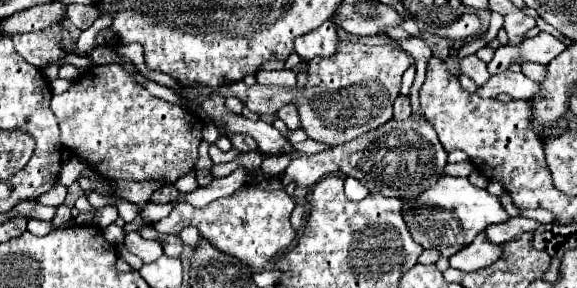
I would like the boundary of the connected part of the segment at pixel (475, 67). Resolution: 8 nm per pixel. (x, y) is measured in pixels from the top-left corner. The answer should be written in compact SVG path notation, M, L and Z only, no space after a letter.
M466 56L466 58L462 58L462 60L460 60L460 72L466 74L466 76L470 76L470 78L476 82L476 86L486 84L488 78L490 78L490 74L488 74L488 70L486 70L486 64L484 64L482 60L478 60L476 56Z

